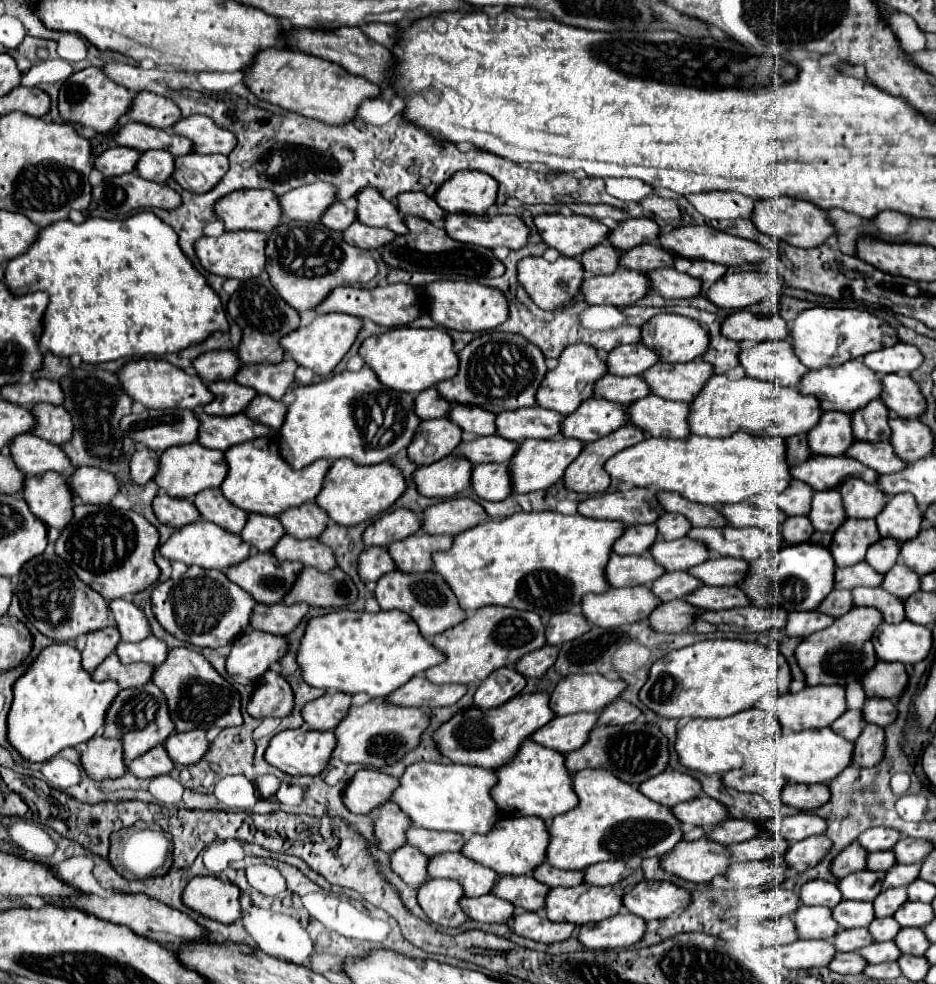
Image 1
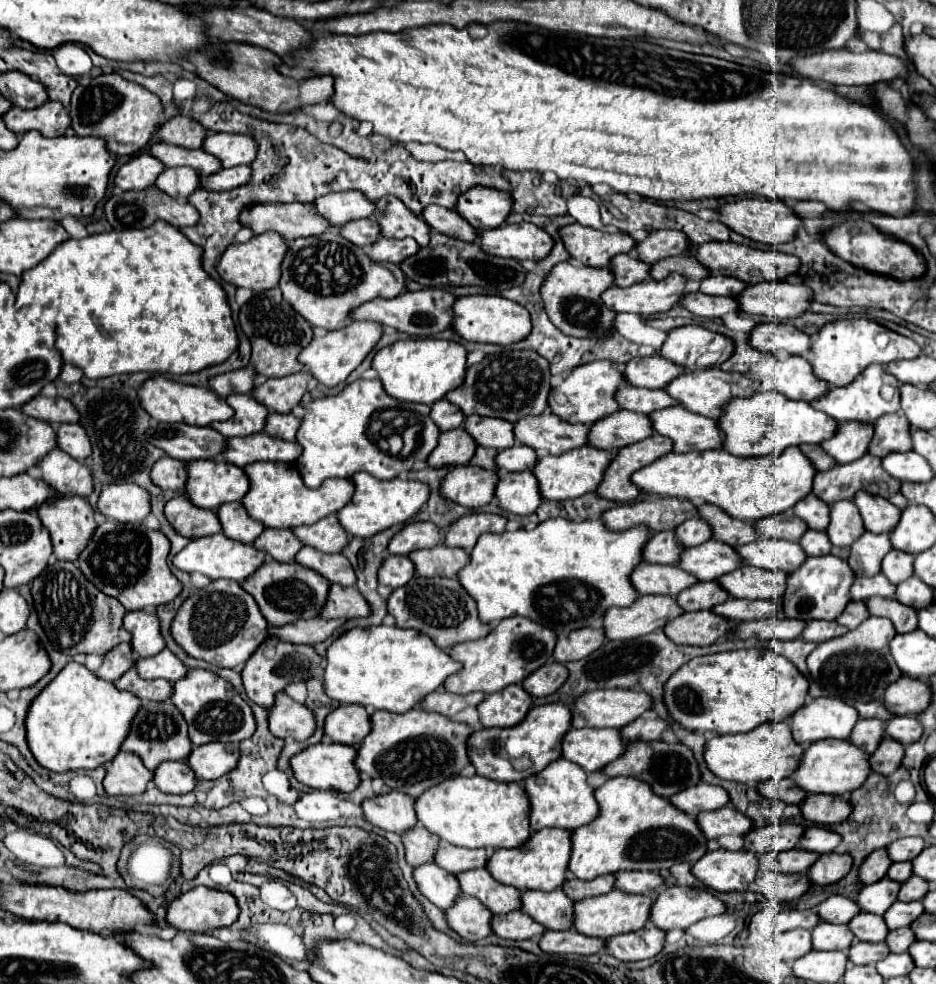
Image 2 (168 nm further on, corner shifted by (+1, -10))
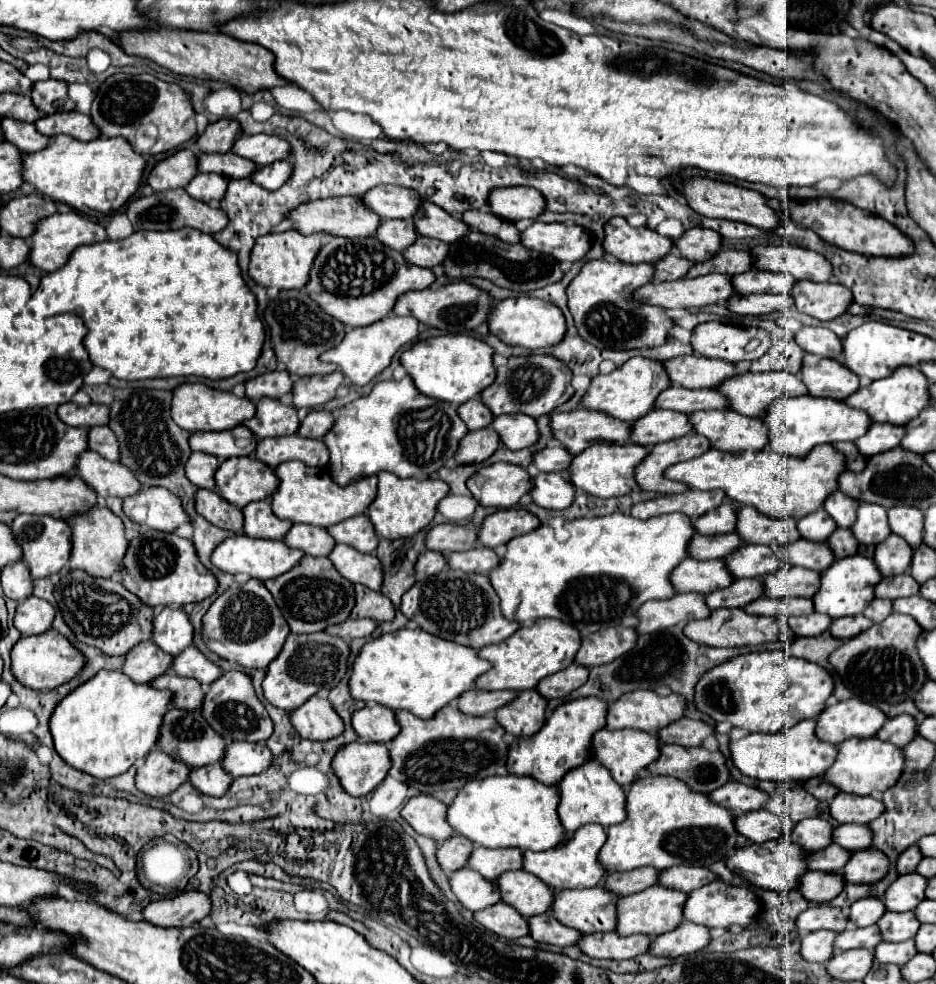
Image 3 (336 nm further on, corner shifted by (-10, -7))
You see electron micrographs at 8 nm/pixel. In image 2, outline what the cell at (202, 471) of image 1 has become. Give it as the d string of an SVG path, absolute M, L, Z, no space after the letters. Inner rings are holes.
M198 459L198 461L190 461L184 463L186 465L186 485L184 485L184 493L190 499L190 503L194 503L196 507L202 509L216 509L222 503L230 503L230 501L240 501L246 491L248 491L248 479L244 469L224 463L224 461L212 461L212 459Z

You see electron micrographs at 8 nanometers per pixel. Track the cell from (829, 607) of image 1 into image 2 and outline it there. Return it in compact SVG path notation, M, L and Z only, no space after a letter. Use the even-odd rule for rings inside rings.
M850 601L850 603L846 605L846 609L842 611L842 615L840 615L836 621L838 621L840 625L848 627L848 629L854 629L854 627L858 627L868 615L870 615L870 613L868 613L868 609L866 609L866 605L864 605L862 601Z

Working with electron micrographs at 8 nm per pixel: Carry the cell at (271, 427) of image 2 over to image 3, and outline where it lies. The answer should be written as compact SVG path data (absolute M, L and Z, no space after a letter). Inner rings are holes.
M313 410L307 414L305 422L301 422L297 434L305 438L323 438L325 432L329 432L329 426L333 426L335 416L327 410Z

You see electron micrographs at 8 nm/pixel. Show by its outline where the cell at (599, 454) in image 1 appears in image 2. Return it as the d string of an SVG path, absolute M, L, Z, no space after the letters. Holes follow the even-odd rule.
M658 433L638 443L632 443L630 447L618 449L614 459L610 461L610 467L606 469L606 475L600 487L596 487L596 495L618 503L636 499L640 491L630 483L630 475L670 451L672 451L672 441Z

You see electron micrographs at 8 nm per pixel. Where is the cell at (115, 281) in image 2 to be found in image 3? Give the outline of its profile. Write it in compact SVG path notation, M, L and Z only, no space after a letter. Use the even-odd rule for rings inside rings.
M195 228L167 232L139 230L125 240L79 246L71 254L69 264L41 278L27 306L43 318L63 312L79 314L89 328L85 348L91 362L121 380L173 376L231 378L255 368L265 342L265 326L257 316L257 298L241 276L237 254L213 240L211 234Z

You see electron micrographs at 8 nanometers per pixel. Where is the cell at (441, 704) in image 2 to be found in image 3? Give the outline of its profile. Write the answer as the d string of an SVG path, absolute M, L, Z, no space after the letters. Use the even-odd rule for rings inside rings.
M469 690L457 698L457 706L465 714L481 716L481 714L495 714L499 708L509 704L513 698L517 698L519 692L515 690L501 690L501 692L487 692L487 690Z

